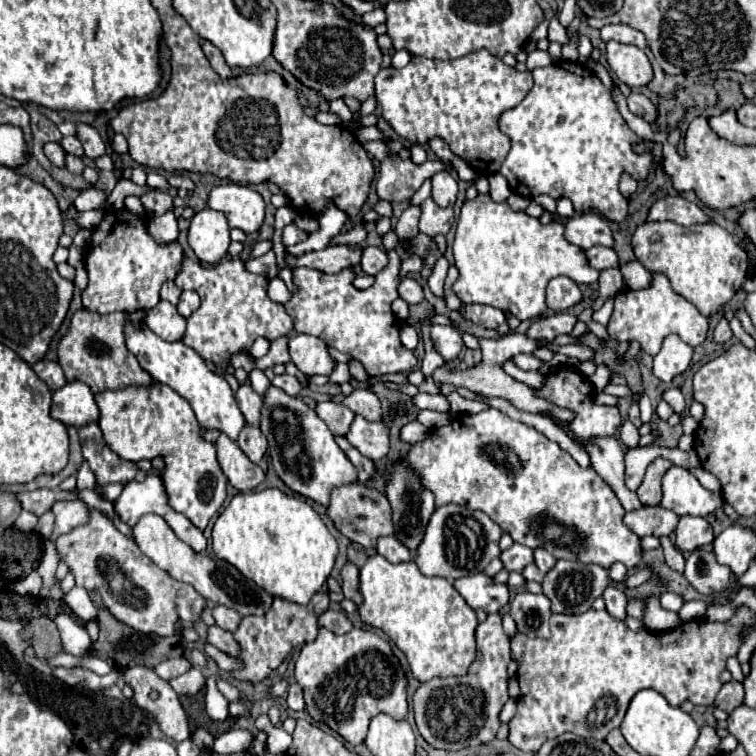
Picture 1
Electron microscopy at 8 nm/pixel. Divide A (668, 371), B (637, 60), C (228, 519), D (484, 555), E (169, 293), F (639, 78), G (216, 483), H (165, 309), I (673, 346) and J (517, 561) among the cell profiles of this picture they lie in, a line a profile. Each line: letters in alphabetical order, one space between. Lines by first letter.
A I
B F
C
D
E
G
H
J

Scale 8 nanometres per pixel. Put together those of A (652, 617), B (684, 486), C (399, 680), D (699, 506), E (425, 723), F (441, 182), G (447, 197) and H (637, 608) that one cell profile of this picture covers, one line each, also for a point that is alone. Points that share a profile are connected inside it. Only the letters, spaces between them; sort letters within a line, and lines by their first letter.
A
B D
C
E
F G
H

